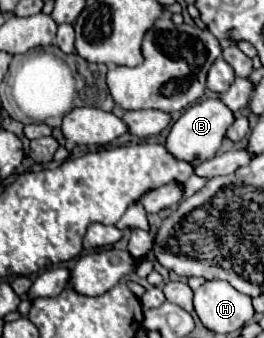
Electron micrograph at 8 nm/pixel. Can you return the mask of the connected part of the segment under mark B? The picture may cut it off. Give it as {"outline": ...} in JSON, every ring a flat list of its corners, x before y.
{"outline":[[211,97,205,101,197,101,195,105,191,105,171,127,169,135,167,135,167,151,171,151,171,155,175,155,177,159,183,161,207,161,213,159,217,149,223,143,225,131,229,129,229,125,235,121,233,111,219,99,219,97]]}

